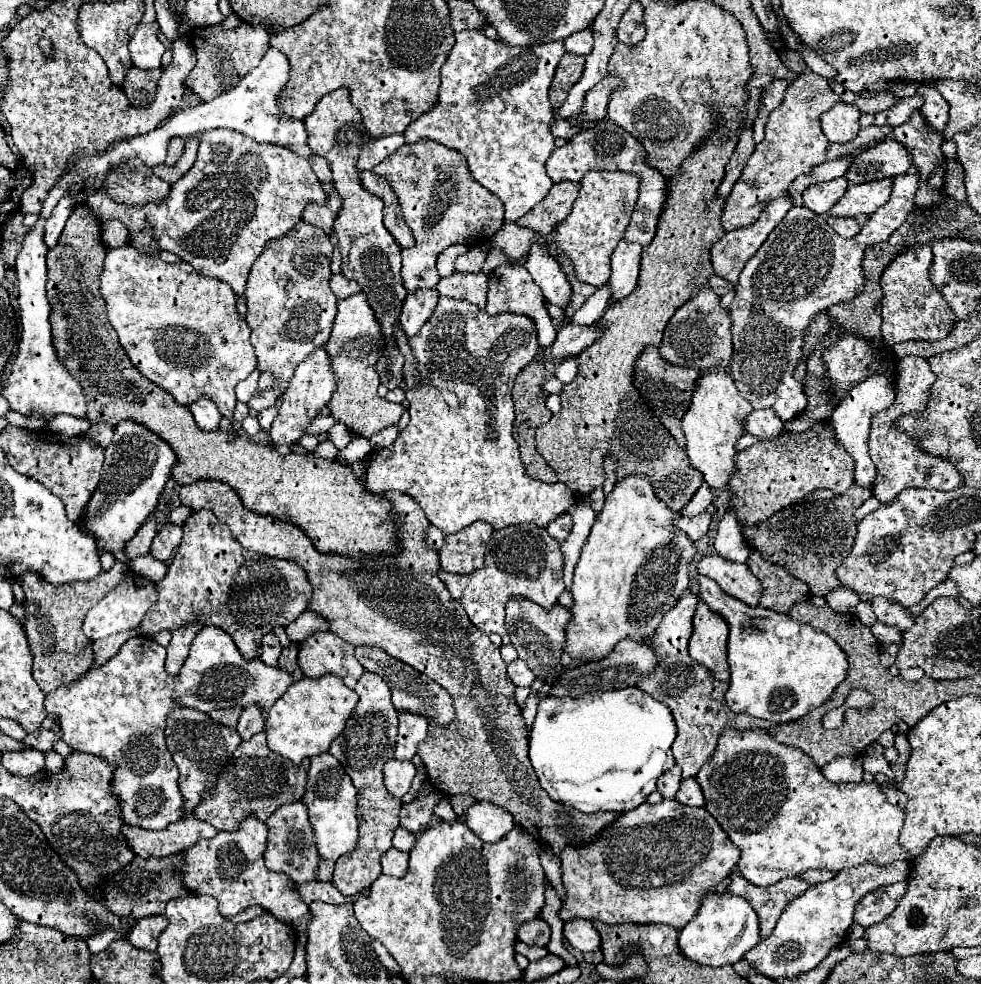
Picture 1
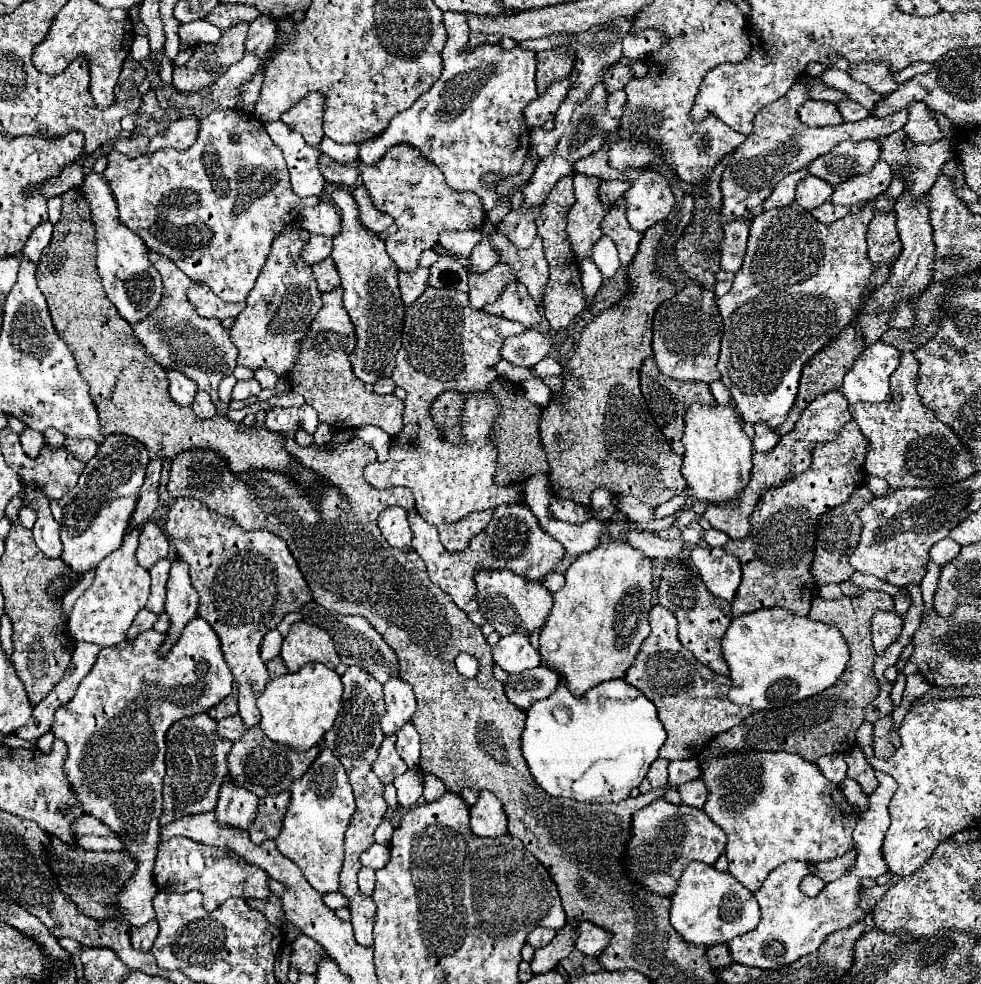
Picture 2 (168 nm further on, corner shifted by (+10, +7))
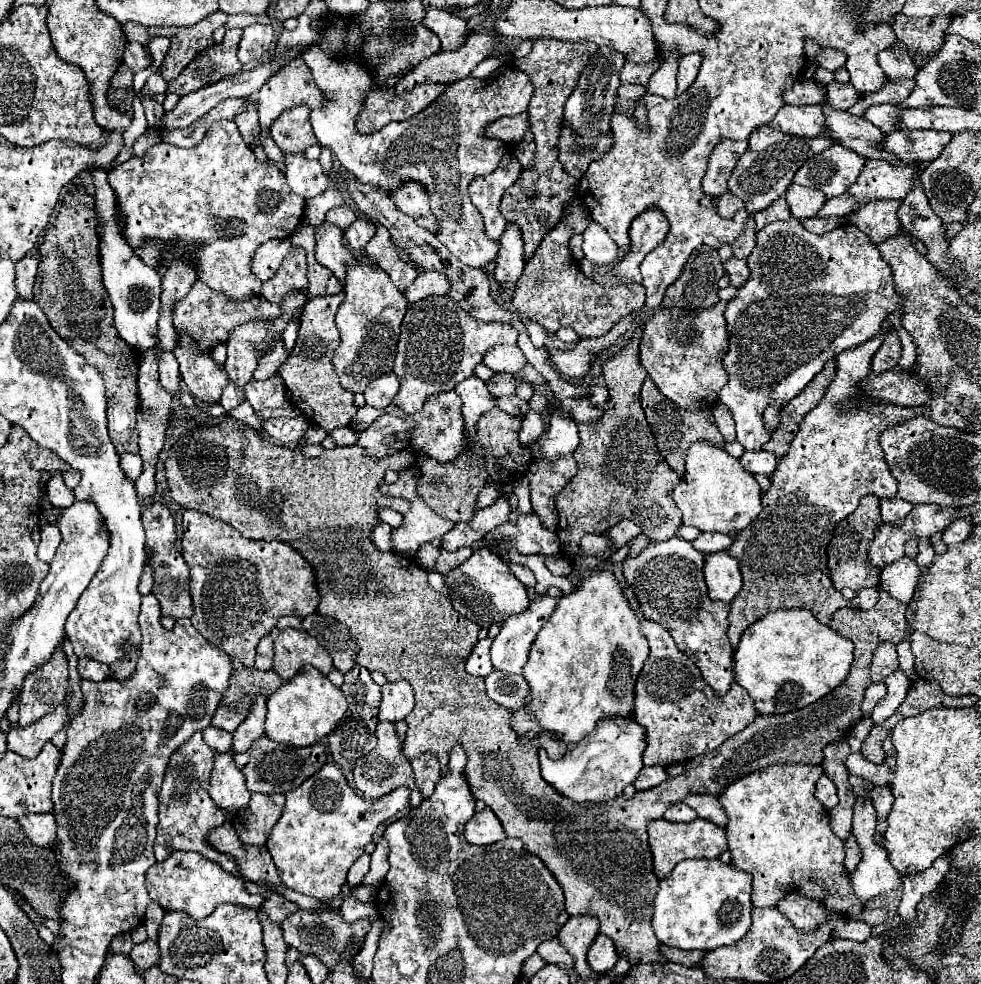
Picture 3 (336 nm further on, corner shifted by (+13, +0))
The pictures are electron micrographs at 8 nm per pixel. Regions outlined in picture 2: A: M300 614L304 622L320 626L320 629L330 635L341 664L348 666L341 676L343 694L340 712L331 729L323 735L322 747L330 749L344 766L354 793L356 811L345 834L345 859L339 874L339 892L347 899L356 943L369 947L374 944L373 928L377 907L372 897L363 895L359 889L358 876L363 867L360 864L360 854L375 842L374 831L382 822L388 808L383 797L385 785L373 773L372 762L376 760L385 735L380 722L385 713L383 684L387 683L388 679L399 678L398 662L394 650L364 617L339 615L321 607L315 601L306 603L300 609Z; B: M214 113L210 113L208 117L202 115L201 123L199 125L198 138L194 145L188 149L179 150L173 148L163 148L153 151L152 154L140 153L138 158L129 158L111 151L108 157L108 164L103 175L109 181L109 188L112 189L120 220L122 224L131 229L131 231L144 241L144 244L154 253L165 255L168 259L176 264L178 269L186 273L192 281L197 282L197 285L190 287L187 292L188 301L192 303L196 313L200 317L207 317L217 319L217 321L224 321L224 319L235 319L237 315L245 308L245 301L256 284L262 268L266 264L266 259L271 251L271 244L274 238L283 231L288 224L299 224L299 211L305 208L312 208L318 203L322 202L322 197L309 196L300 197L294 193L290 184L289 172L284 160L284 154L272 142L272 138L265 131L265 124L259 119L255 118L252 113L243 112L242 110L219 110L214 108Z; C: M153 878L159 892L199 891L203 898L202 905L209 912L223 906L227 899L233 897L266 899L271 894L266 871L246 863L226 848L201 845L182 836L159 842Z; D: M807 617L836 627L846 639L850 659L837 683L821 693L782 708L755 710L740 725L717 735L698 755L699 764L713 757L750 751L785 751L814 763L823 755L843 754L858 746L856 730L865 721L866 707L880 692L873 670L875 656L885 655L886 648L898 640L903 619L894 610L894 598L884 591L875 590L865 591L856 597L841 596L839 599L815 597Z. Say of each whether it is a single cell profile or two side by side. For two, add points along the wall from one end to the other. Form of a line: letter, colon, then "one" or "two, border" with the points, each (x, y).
A: two, border (348, 667), (359, 665), (365, 668), (382, 684)
B: two, border (197, 283), (205, 282), (223, 300), (228, 302), (244, 302)
C: one
D: two, border (894, 610), (878, 610), (870, 619), (870, 636), (875, 655)

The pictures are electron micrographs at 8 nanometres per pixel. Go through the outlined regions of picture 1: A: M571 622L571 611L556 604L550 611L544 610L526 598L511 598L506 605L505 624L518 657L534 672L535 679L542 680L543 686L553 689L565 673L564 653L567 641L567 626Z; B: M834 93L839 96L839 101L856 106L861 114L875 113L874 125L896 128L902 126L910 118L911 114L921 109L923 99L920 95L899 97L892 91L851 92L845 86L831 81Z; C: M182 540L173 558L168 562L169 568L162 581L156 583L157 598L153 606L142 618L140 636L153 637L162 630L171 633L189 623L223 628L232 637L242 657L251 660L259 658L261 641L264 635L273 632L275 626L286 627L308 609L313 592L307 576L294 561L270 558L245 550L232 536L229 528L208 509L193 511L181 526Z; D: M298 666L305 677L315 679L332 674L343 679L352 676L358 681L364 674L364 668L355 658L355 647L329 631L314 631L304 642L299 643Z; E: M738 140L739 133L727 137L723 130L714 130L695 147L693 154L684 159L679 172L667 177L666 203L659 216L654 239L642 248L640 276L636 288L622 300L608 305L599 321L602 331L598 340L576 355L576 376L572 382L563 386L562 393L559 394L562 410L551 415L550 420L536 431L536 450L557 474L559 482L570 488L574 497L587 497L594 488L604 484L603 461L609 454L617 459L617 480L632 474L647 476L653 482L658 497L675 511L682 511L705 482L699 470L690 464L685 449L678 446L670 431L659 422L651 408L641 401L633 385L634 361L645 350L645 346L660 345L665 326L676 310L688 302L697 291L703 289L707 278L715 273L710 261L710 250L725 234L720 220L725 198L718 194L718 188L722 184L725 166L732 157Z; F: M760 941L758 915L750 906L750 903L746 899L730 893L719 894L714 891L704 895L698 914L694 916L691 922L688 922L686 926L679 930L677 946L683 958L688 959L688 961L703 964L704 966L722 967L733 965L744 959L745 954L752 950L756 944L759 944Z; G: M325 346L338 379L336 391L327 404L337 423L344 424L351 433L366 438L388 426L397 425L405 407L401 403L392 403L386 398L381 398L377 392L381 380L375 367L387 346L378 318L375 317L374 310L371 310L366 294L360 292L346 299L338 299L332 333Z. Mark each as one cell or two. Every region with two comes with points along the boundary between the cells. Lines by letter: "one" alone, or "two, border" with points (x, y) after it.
A: one
B: two, border (901, 97), (893, 106), (875, 113)
C: one
D: one
E: one
F: one
G: one

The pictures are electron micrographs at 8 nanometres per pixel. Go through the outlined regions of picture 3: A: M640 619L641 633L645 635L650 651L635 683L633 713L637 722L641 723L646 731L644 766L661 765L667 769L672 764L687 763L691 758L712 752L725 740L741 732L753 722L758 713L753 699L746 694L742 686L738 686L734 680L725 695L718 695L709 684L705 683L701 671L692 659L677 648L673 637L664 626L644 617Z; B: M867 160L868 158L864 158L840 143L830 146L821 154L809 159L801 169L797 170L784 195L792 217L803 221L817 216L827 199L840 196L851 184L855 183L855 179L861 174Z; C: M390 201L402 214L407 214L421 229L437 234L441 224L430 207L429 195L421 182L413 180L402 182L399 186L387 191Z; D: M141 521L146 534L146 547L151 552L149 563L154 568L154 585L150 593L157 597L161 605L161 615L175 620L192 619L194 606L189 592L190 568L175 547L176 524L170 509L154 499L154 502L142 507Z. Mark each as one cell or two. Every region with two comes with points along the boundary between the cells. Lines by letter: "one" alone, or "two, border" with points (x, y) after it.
A: one
B: two, border (792, 183), (816, 187), (827, 198)
C: one
D: one

